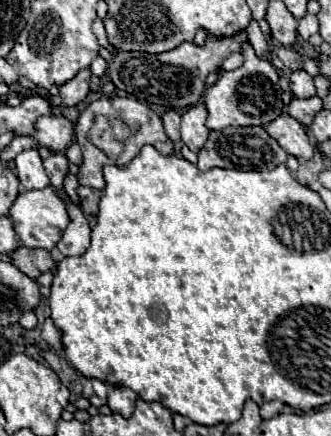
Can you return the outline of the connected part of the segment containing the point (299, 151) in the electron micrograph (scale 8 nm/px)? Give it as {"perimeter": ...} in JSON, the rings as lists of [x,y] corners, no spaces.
{"perimeter":[[[281,115],[275,121],[271,121],[267,127],[267,133],[277,139],[277,143],[293,157],[297,159],[311,159],[313,157],[313,147],[307,139],[305,129],[299,125],[299,121],[295,121],[289,115]]]}

